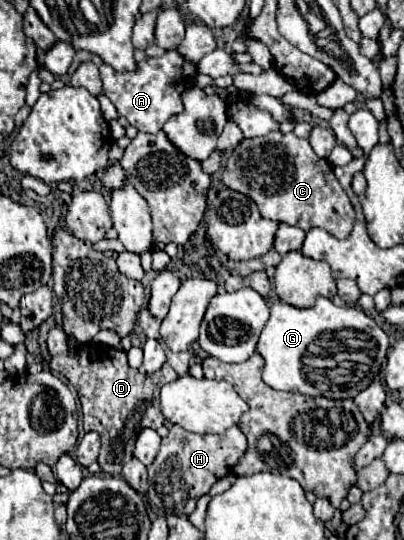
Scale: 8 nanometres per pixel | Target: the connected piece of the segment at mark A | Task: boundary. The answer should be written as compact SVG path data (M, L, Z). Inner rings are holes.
M170 50L162 58L148 58L146 62L140 62L140 70L136 72L114 74L108 64L102 64L100 78L104 84L104 94L112 100L120 116L126 116L128 122L140 132L160 132L172 114L182 112L180 94L194 86L196 66L176 50Z

